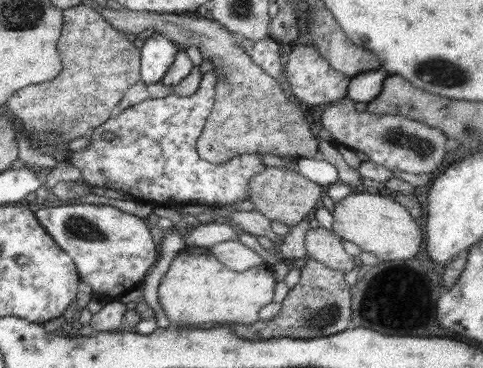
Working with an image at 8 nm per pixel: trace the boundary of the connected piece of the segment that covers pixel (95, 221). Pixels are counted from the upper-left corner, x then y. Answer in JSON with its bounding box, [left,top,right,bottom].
[35,203,157,297]

